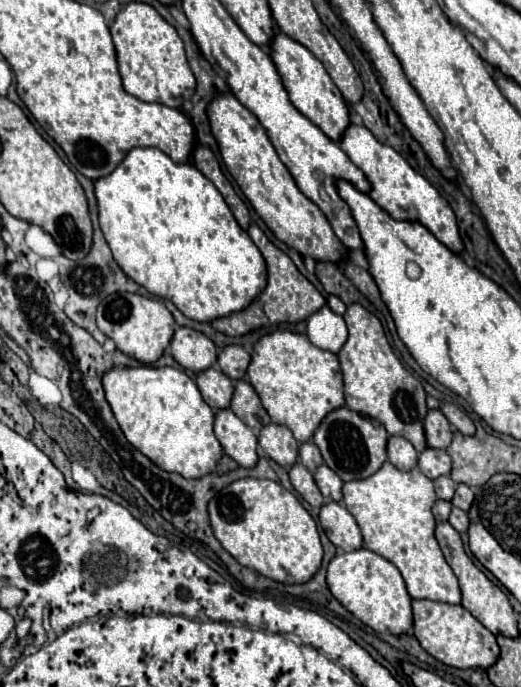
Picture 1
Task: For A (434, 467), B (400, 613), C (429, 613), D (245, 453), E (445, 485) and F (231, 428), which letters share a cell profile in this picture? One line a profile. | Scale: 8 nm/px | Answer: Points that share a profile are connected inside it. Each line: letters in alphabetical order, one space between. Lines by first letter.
A
B
C
D F
E

